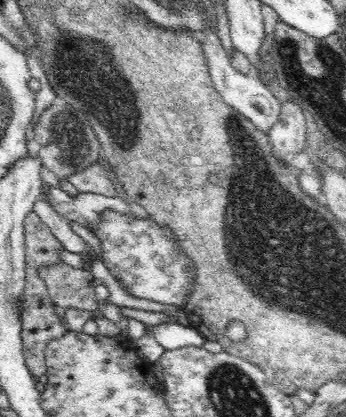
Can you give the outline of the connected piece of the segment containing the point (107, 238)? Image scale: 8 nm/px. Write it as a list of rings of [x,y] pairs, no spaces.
[[[106,211],[95,226],[100,240],[100,256],[111,274],[136,298],[171,305],[177,311],[187,311],[198,284],[198,266],[184,252],[176,232],[160,226],[152,219],[141,219],[135,214]]]

